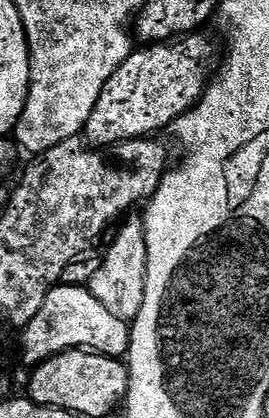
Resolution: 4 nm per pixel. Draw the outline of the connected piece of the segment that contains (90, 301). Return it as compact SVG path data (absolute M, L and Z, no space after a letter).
M57 285L42 301L42 309L34 316L27 327L23 328L25 368L37 367L54 357L60 351L87 349L99 355L124 357L128 353L130 338L129 320L114 317L98 297L94 297L87 287L66 287Z

